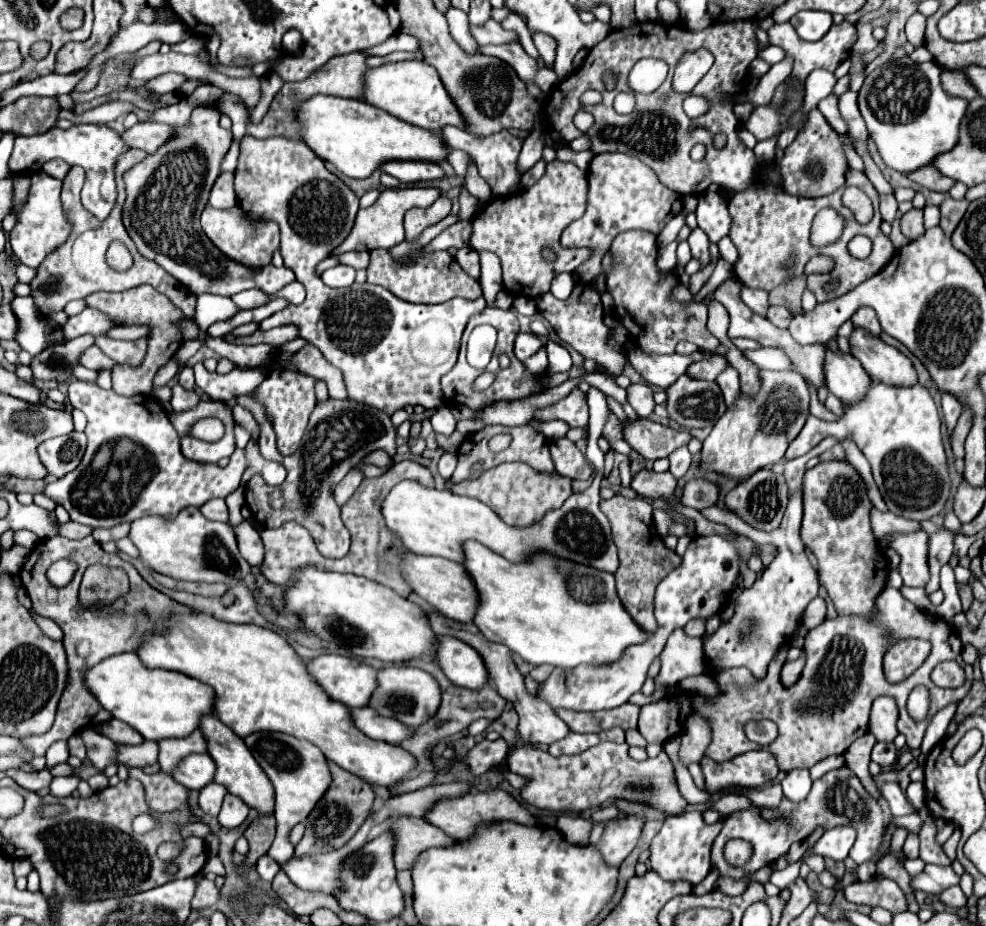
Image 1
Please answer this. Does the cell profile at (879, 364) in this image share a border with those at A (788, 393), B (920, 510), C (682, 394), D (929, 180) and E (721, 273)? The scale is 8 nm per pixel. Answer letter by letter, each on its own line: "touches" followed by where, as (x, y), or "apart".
A: apart
B: touches (894, 385)
C: apart
D: apart
E: apart

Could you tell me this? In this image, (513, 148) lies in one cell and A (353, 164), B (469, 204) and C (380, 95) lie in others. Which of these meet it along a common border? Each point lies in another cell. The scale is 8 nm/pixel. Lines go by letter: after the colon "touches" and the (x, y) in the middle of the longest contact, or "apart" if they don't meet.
A: touches (444, 139)
B: apart
C: touches (454, 126)

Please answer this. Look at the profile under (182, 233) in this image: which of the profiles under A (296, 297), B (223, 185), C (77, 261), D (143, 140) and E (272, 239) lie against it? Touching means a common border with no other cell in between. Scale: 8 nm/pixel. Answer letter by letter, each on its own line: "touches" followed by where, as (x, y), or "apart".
A: touches (283, 288)
B: touches (211, 188)
C: touches (133, 240)
D: touches (165, 142)
E: touches (219, 249)

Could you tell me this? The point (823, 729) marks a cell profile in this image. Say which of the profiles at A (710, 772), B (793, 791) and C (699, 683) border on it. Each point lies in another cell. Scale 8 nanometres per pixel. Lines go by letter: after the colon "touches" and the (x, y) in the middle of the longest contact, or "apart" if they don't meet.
A: touches (747, 752)
B: touches (796, 769)
C: touches (716, 684)

